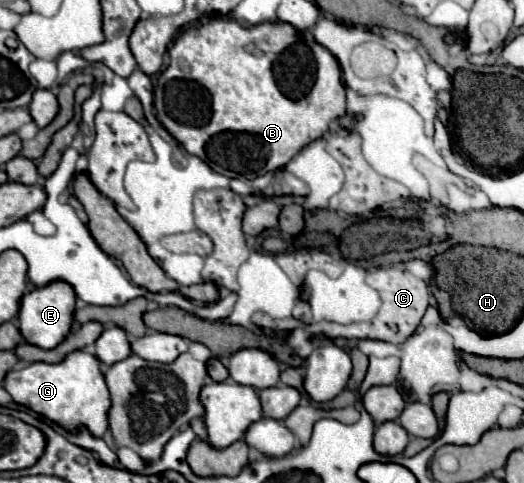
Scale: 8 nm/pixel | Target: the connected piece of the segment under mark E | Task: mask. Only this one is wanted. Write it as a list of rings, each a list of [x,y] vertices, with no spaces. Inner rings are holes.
[[[51,282],[45,288],[35,288],[21,298],[19,308],[19,330],[27,342],[39,346],[43,350],[55,348],[63,338],[69,334],[73,324],[73,310],[75,310],[75,292],[65,282]]]

